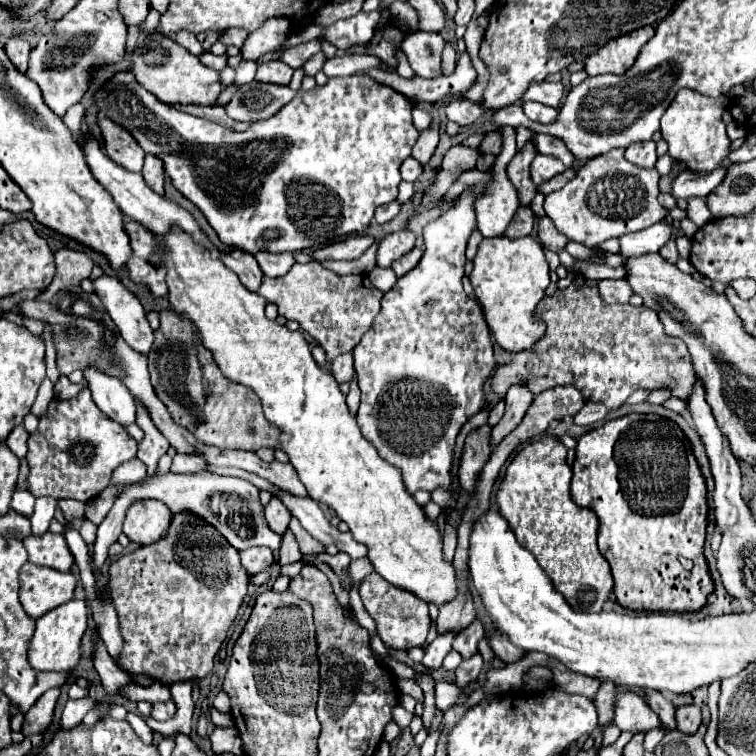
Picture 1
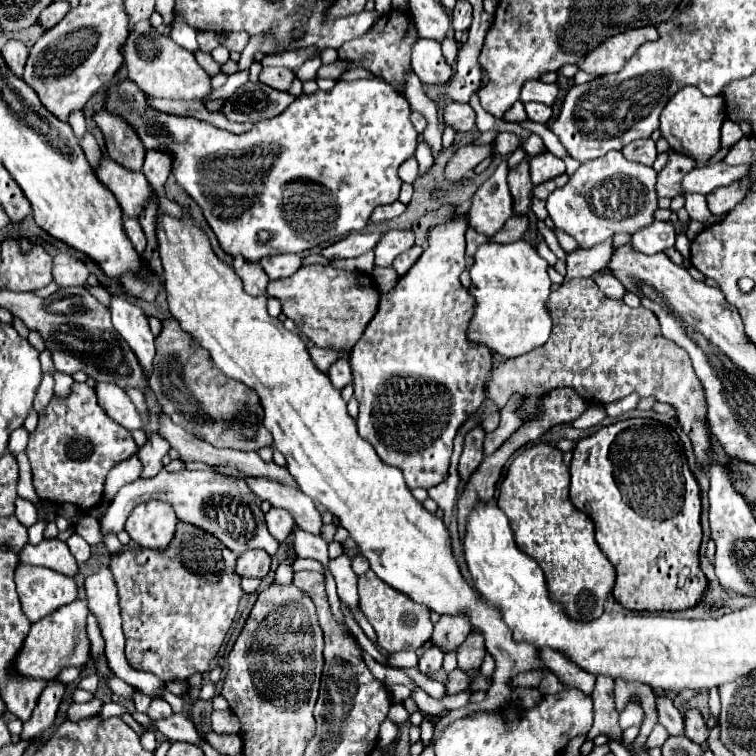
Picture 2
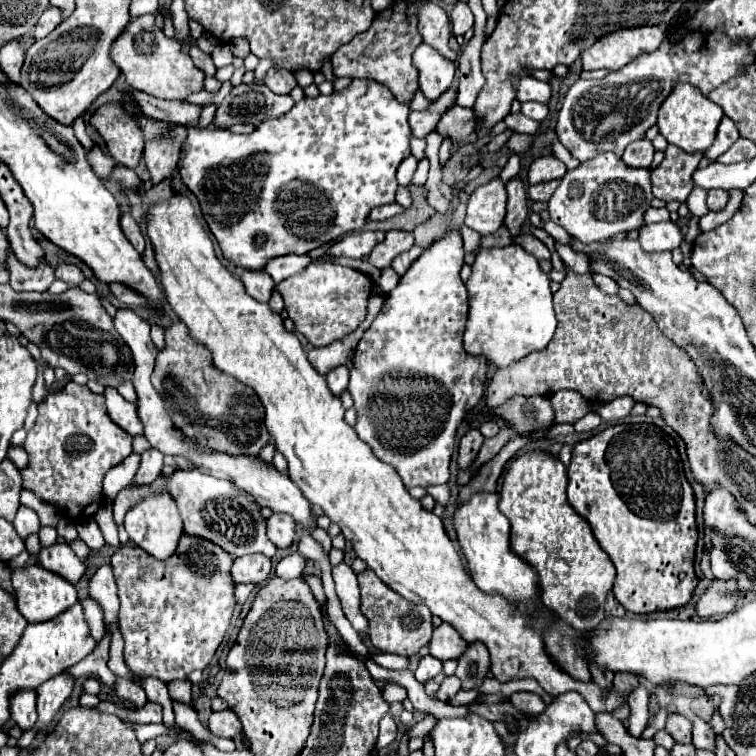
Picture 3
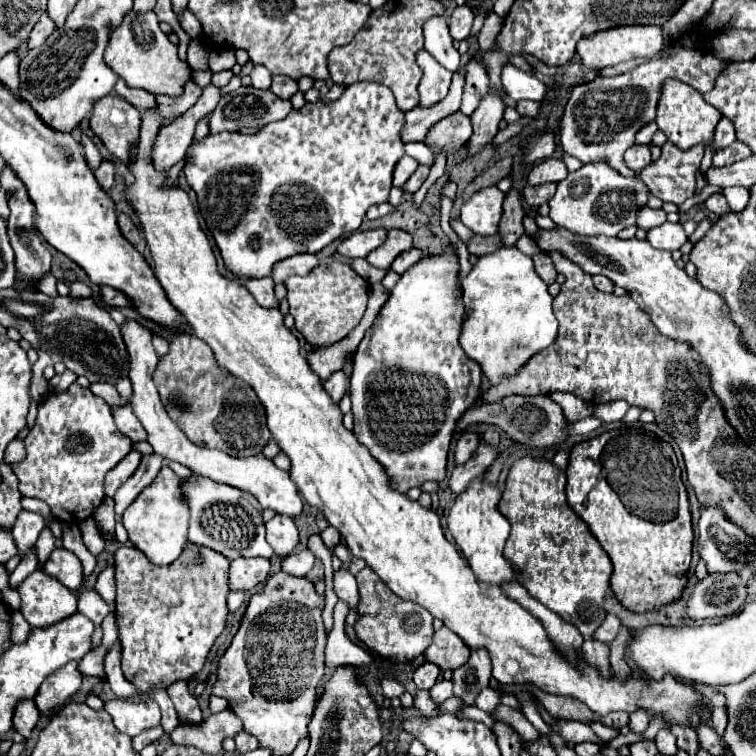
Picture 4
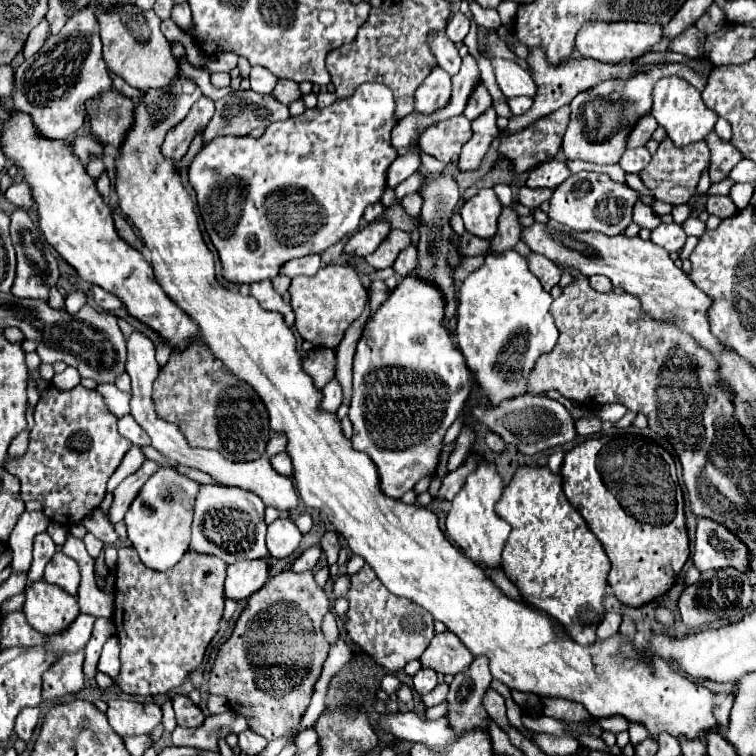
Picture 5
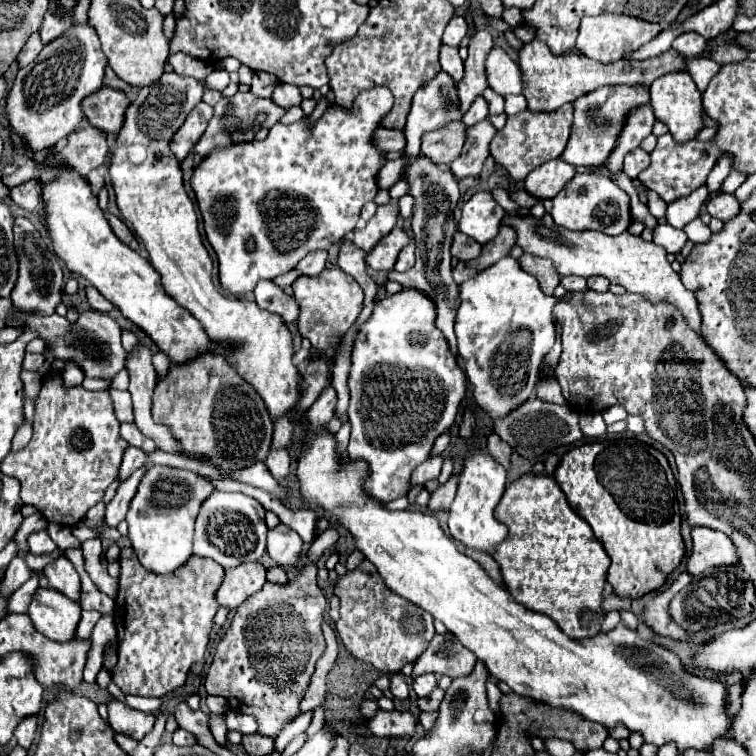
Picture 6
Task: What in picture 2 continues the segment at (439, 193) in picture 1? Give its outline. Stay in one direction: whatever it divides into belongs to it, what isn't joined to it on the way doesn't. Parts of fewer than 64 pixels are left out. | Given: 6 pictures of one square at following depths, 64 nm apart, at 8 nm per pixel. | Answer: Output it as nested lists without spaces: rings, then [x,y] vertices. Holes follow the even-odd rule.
[[[490,144],[484,146],[460,146],[454,156],[448,160],[446,168],[444,168],[444,178],[448,182],[458,182],[460,178],[464,178],[466,174],[470,174],[474,170],[476,164],[480,164],[484,158],[490,156]]]

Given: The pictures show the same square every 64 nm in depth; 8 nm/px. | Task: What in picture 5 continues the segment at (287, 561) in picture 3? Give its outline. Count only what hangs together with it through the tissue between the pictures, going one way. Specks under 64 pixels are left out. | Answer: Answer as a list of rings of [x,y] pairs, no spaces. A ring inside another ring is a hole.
[[[320,546],[308,548],[308,550],[302,552],[298,558],[294,558],[290,570],[292,570],[292,572],[306,572],[306,570],[312,570],[312,568],[316,566],[320,554],[322,554],[322,548],[320,548]]]

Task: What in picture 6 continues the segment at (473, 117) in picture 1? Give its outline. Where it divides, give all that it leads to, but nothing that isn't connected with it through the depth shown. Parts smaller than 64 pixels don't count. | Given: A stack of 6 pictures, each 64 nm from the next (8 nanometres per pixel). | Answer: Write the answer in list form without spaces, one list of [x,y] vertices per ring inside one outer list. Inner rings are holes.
[[[454,120],[422,136],[422,154],[430,158],[434,164],[450,164],[458,158],[464,140],[466,140],[466,124]]]

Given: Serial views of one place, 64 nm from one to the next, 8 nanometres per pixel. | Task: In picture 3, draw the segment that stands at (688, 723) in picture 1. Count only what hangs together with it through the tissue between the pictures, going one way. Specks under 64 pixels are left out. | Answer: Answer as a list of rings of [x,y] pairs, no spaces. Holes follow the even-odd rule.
[[[696,716],[692,722],[692,744],[702,750],[714,750],[714,738],[716,734],[712,732],[710,724],[704,722],[700,716]]]

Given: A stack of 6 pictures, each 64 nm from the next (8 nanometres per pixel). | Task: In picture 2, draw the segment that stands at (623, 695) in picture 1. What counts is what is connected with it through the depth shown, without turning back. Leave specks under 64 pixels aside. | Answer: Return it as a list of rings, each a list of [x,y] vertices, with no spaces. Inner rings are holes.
[[[628,700],[624,710],[620,710],[619,716],[619,724],[623,730],[632,726],[640,727],[645,718],[644,710],[638,700]]]

